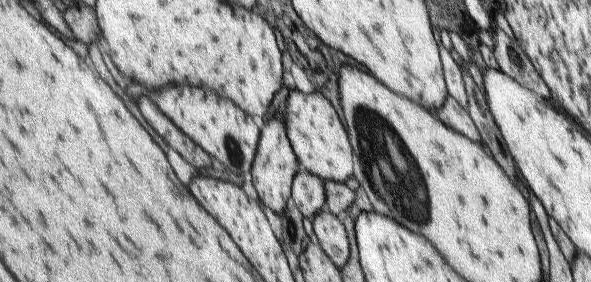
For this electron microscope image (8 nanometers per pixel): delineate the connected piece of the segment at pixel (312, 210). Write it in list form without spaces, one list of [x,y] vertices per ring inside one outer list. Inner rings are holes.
[[[299,170],[292,182],[292,201],[303,218],[313,220],[323,210],[325,189],[318,176]]]

